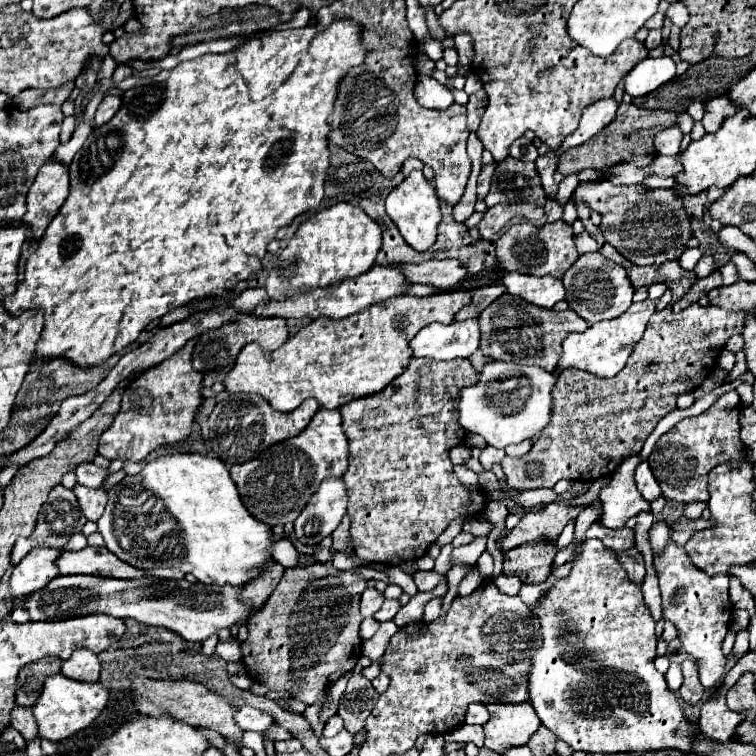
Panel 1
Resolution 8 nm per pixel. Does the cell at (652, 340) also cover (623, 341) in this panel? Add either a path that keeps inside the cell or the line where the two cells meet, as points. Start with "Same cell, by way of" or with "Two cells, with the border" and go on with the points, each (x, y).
Two cells, with the border (576, 369), (600, 378), (615, 377), (619, 371), (625, 368), (628, 358), (631, 356), (635, 345), (645, 334), (649, 319), (656, 313), (656, 310)

